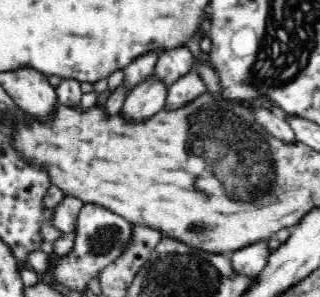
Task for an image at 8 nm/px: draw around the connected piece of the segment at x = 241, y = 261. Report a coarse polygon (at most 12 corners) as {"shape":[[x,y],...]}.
{"shape":[[262,240],[230,253],[235,275],[255,278],[270,253]]}

